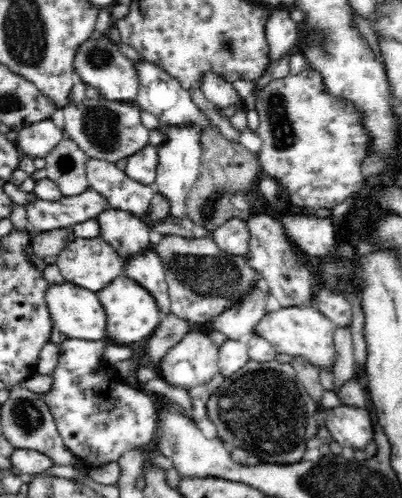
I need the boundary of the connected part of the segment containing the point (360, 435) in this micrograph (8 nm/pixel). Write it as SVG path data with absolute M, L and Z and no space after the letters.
M344 406L330 409L327 412L327 430L332 440L346 448L366 450L366 446L374 440L373 424L368 409Z

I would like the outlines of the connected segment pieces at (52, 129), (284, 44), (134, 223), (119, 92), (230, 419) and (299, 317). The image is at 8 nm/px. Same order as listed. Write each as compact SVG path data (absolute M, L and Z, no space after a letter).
M47 119L29 128L17 131L20 133L16 146L23 156L46 156L60 141L66 138L63 128L60 128L52 119Z
M286 6L274 9L265 24L264 34L272 60L279 60L294 46L296 39L300 39L299 24L290 19L292 9Z
M114 207L97 216L99 237L116 249L120 258L146 248L154 234L134 213Z
M94 38L86 40L86 43L79 49L75 70L80 77L79 80L92 85L99 95L107 100L132 104L138 97L141 85L137 66L110 40L96 41Z
M250 359L224 380L214 392L214 400L216 406L212 404L212 410L218 412L222 422L226 422L226 434L220 430L222 440L252 453L264 463L290 465L304 460L306 443L317 432L314 414L320 407L298 381L290 363Z
M315 305L300 307L282 307L275 312L266 312L264 318L256 326L254 334L266 338L278 354L288 354L294 358L307 360L321 372L332 372L336 364L336 348L334 347L334 334L336 327L324 313Z

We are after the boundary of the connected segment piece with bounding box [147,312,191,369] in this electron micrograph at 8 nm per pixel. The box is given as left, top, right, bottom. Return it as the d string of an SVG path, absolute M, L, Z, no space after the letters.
M171 312L162 316L160 327L154 332L154 335L149 340L147 351L153 362L151 366L158 367L160 357L172 345L179 343L180 340L191 331L191 323L187 320L182 320L174 316Z

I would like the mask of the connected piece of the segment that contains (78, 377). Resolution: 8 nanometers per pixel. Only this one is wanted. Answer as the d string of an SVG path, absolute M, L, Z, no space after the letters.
M63 340L59 344L56 368L49 374L52 381L51 390L43 397L53 414L59 435L86 470L118 462L130 450L137 450L146 455L154 444L156 421L152 394L138 387L133 380L122 378L112 365L104 360L104 350L108 343L107 340Z

